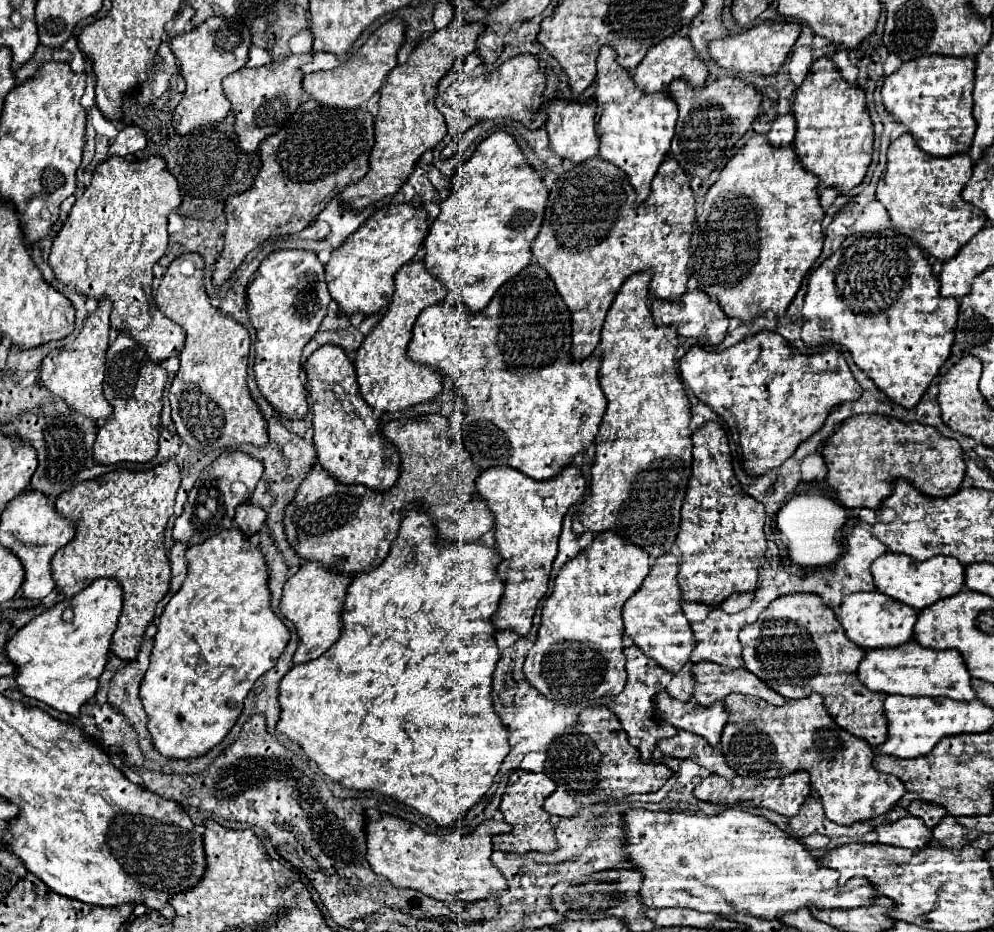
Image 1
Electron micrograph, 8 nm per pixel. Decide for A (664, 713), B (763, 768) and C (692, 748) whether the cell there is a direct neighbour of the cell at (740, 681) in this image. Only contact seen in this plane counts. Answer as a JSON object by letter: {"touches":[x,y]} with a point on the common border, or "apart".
{"A":{"touches":[707,706]},"B":{"touches":[756,697]},"C":"apart"}

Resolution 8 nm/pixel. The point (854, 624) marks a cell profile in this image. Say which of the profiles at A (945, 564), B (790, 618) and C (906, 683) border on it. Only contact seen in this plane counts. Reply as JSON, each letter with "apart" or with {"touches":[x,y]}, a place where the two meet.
{"A":{"touches":[896,600]},"B":{"touches":[846,634]},"C":{"touches":[888,646]}}

